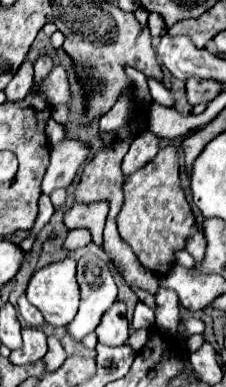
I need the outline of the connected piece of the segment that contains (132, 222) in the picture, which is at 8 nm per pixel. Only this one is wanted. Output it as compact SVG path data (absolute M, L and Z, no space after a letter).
M166 147L144 165L144 171L136 171L124 179L124 205L118 215L118 231L132 247L140 263L158 275L172 267L174 251L184 247L184 241L192 233L194 225L192 209L180 187L178 167L180 163L176 147Z

